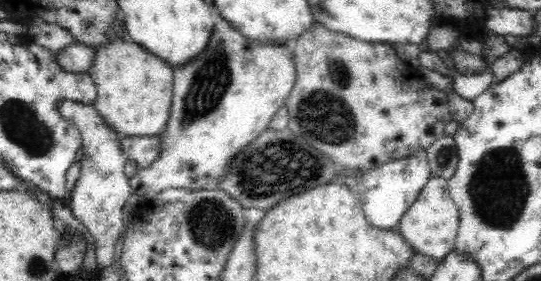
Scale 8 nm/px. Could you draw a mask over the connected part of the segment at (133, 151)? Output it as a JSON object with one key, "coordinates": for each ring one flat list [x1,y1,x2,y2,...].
{"coordinates":[[162,135,123,137,120,141,120,147,128,161,136,163,139,169,150,167,158,158,160,144,162,144]]}

